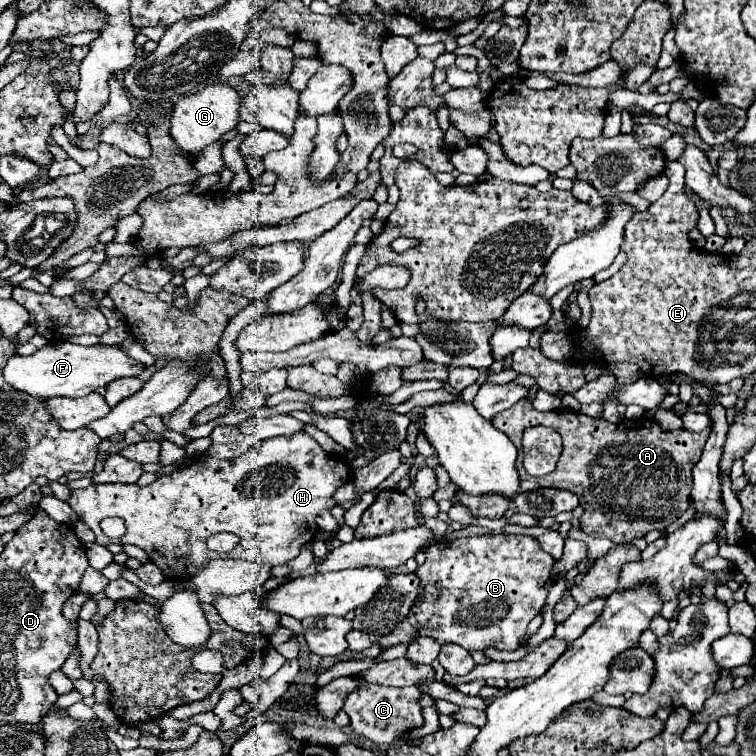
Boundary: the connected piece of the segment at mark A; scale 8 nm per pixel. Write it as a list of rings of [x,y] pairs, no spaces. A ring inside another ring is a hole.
[[[520,400],[512,408],[496,414],[492,424],[516,444],[516,468],[522,480],[520,492],[546,486],[574,492],[584,508],[580,528],[588,536],[610,538],[616,544],[646,536],[650,530],[666,530],[668,524],[688,508],[692,468],[708,438],[708,430],[688,432],[682,428],[666,432],[648,418],[624,418],[618,424],[610,424],[602,418],[590,418],[568,408],[560,408],[558,412],[538,412],[528,400]],[[532,426],[552,426],[564,440],[556,470],[542,478],[530,476],[522,466],[522,436],[524,430]]]

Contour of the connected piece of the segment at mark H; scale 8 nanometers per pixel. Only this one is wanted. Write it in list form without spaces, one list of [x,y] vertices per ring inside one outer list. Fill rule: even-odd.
[[[296,432],[292,436],[276,436],[260,442],[258,446],[248,448],[242,456],[230,460],[218,460],[210,454],[196,456],[184,468],[174,470],[172,474],[160,476],[156,482],[140,488],[138,484],[90,484],[84,490],[74,490],[68,498],[70,508],[78,514],[82,522],[86,522],[94,534],[98,544],[122,542],[140,546],[150,560],[162,568],[168,580],[190,578],[196,568],[204,566],[206,560],[214,558],[232,558],[232,560],[250,560],[262,562],[268,566],[286,564],[288,560],[300,554],[300,548],[318,532],[316,518],[324,510],[332,510],[336,506],[334,492],[350,480],[350,466],[344,460],[338,460],[324,452],[320,444],[308,432]],[[108,516],[120,516],[126,520],[126,536],[124,538],[108,538],[100,530],[100,520]],[[218,532],[232,532],[240,538],[234,550],[230,552],[212,552],[206,548],[206,538]]]

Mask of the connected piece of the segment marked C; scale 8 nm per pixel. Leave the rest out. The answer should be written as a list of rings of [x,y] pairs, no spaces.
[[[352,676],[358,680],[360,688],[356,692],[350,692],[344,700],[342,710],[350,716],[350,726],[356,734],[368,738],[374,744],[380,746],[390,746],[400,740],[400,736],[408,730],[420,728],[424,724],[422,716],[422,706],[420,698],[422,692],[418,686],[404,686],[404,688],[390,688],[390,686],[380,686],[364,680],[362,676]]]

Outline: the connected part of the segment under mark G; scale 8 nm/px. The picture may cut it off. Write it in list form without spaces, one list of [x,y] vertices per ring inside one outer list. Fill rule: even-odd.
[[[216,82],[206,88],[202,88],[196,94],[188,94],[180,98],[172,108],[172,120],[170,120],[170,134],[180,144],[180,148],[188,154],[198,154],[208,144],[220,140],[226,132],[234,130],[240,122],[240,106],[242,96],[240,92],[230,86],[228,82]]]

